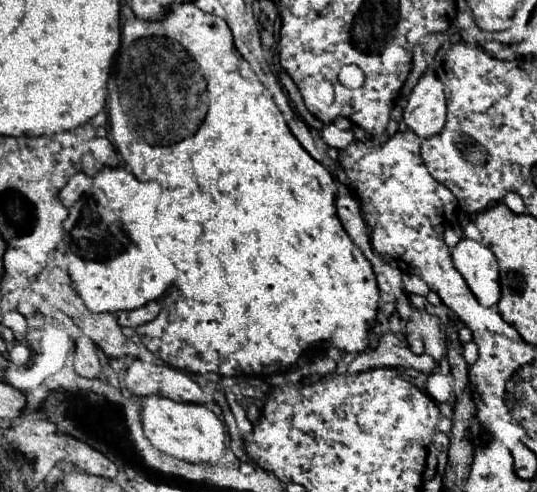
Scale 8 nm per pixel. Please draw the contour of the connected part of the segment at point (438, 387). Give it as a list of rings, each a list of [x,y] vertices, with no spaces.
[[[431,373],[427,377],[425,383],[425,391],[431,399],[435,399],[437,403],[443,403],[449,399],[451,395],[451,379],[447,375],[439,375],[439,373]]]

